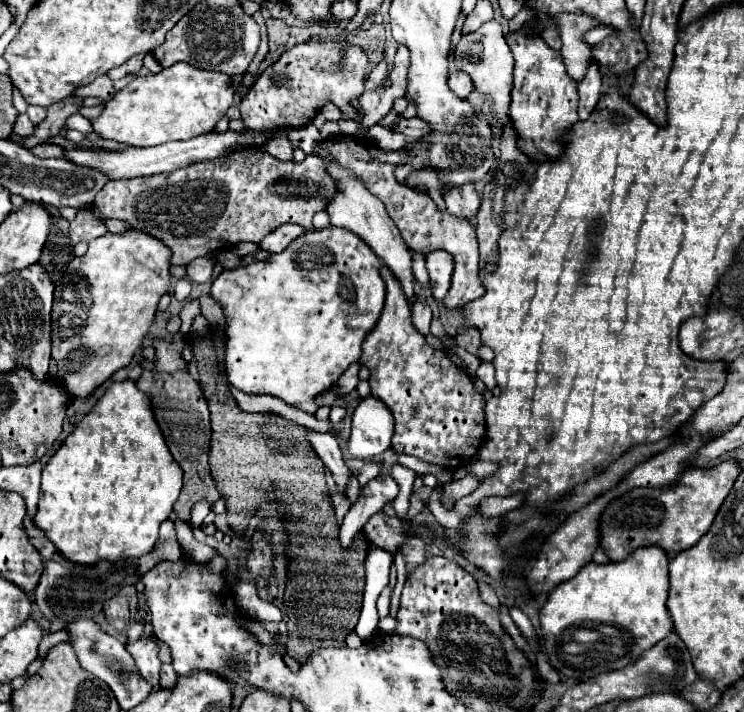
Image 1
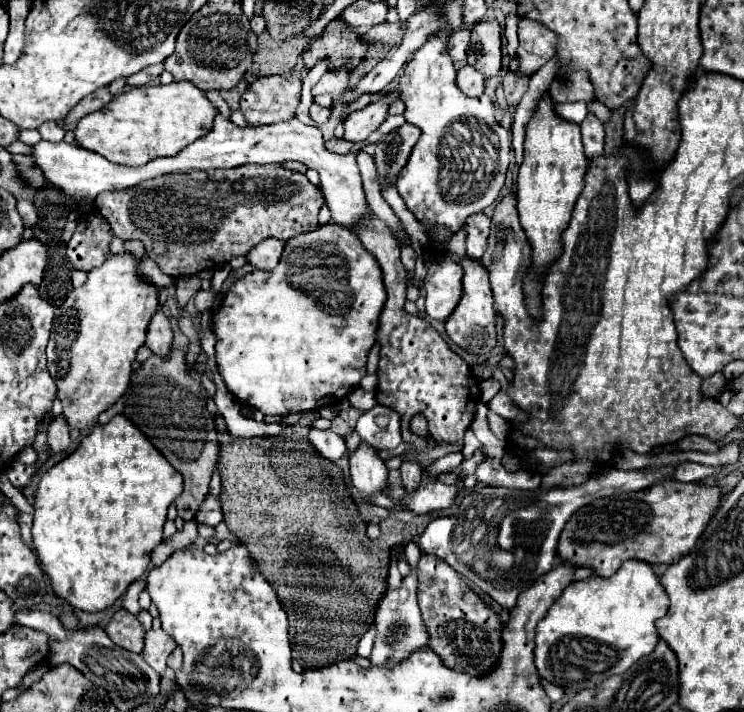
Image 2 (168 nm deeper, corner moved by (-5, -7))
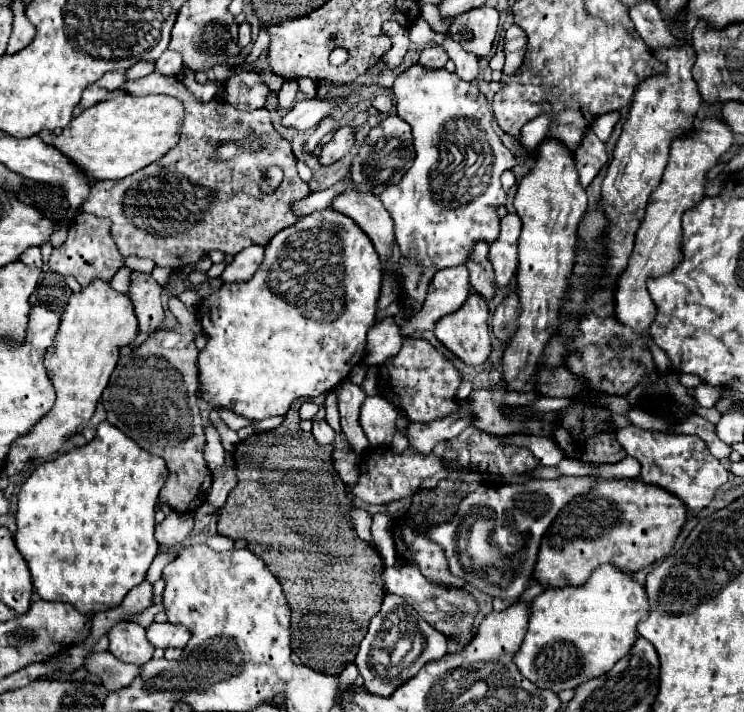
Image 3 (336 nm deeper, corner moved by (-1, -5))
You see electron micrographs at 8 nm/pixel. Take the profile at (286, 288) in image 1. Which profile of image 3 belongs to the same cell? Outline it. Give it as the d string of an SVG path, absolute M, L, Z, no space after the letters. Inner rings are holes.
M326 207L322 211L314 211L312 215L300 217L298 223L290 225L288 229L282 229L270 243L266 245L264 261L260 263L254 277L246 283L232 283L222 285L218 291L214 291L210 297L206 297L200 305L200 323L206 333L206 347L198 355L198 377L200 377L200 391L202 399L212 407L224 407L234 411L236 415L242 415L252 421L260 421L274 415L286 415L294 399L314 399L330 389L334 389L342 379L346 379L354 365L358 365L364 357L366 349L366 333L376 323L376 301L380 295L380 279L382 279L382 263L378 259L378 253L374 245L370 243L368 235L346 215L334 211L332 207Z

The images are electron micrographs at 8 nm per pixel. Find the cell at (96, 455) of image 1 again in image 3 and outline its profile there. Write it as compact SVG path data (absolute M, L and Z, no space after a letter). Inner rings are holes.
M100 423L96 435L98 437L88 445L46 461L26 479L18 493L18 529L14 535L40 599L70 603L84 615L120 605L128 591L146 579L148 567L158 553L158 541L154 539L154 507L168 473L162 459L140 449L110 423Z

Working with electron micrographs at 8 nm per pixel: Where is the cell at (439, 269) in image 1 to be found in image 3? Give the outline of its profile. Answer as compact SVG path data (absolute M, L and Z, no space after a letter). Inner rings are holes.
M464 265L440 269L430 283L422 311L412 319L414 331L434 329L434 323L440 317L458 311L468 299L468 295L470 295L470 283Z

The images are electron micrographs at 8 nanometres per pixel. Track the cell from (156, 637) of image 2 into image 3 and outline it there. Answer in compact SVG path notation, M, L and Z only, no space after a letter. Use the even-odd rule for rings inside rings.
M152 623L146 629L148 641L154 647L160 649L168 649L168 647L186 647L188 639L190 639L190 631L188 627L182 625L174 625L174 623Z

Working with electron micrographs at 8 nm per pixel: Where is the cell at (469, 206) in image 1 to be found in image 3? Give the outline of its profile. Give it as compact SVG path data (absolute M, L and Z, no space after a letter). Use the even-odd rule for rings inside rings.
M476 243L474 255L466 261L466 267L470 271L472 291L490 301L494 297L496 285L494 285L494 271L492 271L492 263L488 259L488 245L486 243Z

